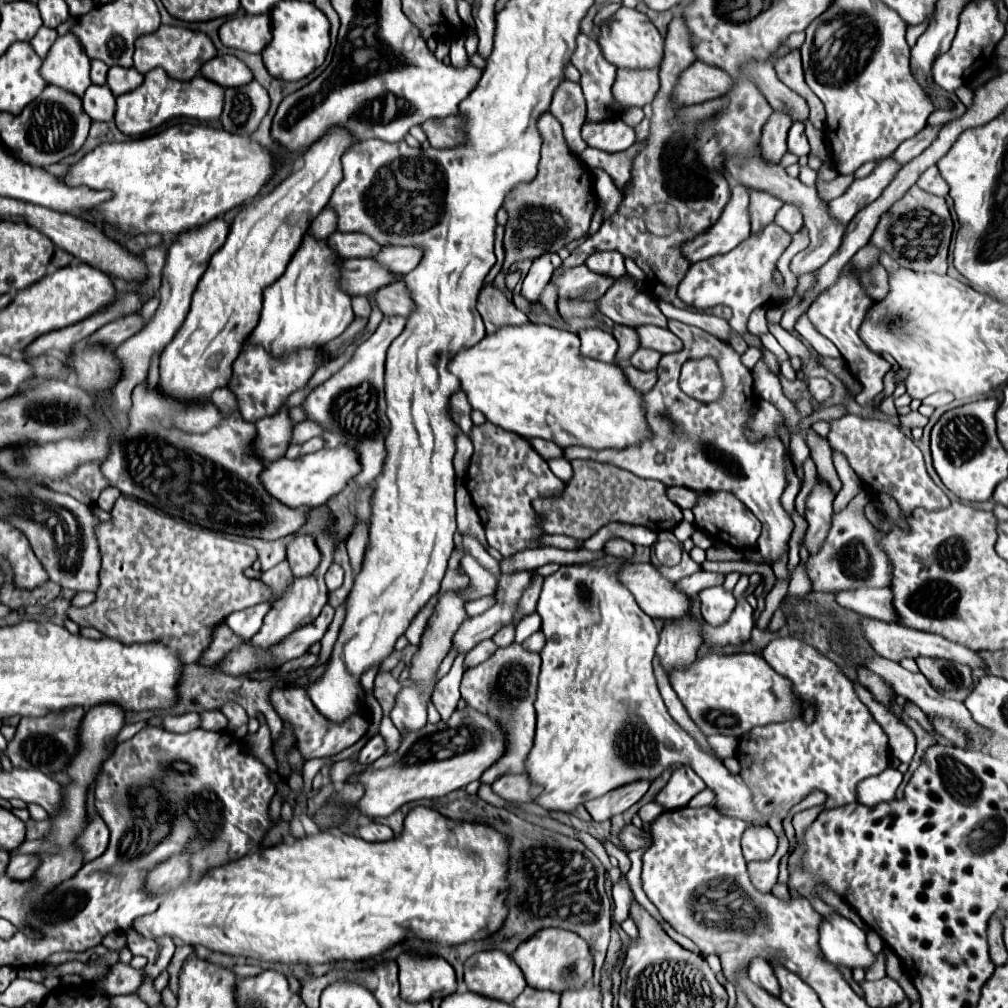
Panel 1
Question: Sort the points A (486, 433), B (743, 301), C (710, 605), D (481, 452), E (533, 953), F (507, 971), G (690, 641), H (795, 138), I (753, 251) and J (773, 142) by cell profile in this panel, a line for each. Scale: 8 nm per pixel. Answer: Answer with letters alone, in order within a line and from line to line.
A D
B I
C
E
F
G
H
J

